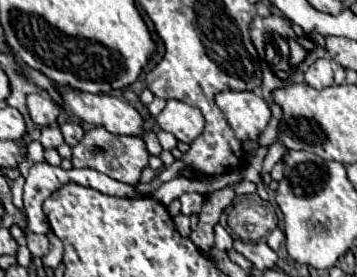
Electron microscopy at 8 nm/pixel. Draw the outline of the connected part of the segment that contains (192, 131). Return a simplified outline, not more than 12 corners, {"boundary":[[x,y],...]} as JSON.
{"boundary":[[168,101],[156,117],[160,129],[182,143],[204,131],[204,115]]}

